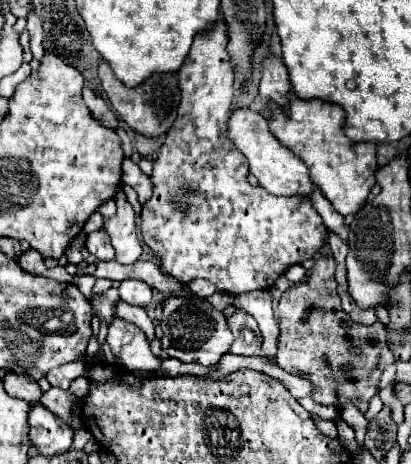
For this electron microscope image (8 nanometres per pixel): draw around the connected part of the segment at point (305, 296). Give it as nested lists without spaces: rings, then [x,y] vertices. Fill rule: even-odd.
[[[332,256],[318,258],[311,269],[312,282],[290,286],[278,304],[280,312],[280,348],[276,354],[276,364],[296,376],[308,378],[312,384],[312,400],[322,406],[334,406],[338,412],[352,402],[362,414],[368,410],[372,396],[378,392],[382,370],[394,362],[390,348],[386,346],[386,330],[380,322],[372,326],[356,324],[342,308],[335,279],[336,264]]]

